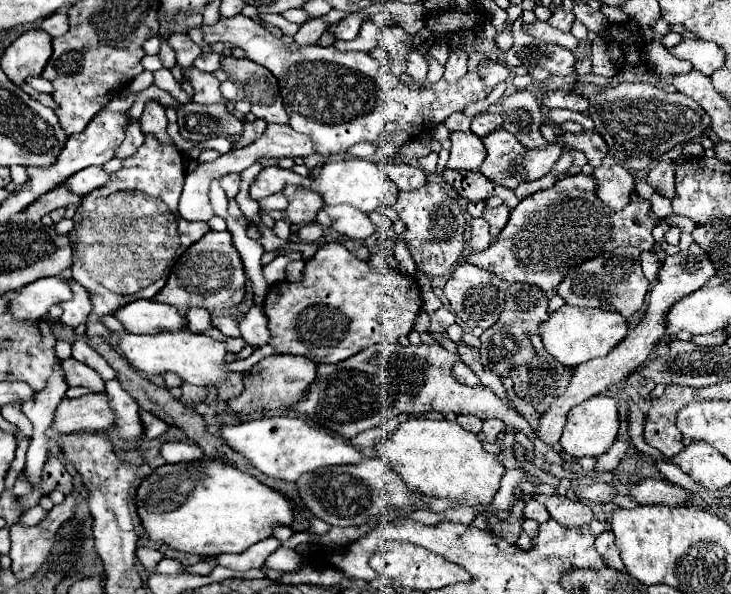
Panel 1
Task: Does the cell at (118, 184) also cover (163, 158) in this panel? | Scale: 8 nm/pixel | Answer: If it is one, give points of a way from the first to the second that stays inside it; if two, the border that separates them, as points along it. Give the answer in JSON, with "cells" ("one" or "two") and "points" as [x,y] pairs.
{"cells":"one","points":[[152,169]]}

